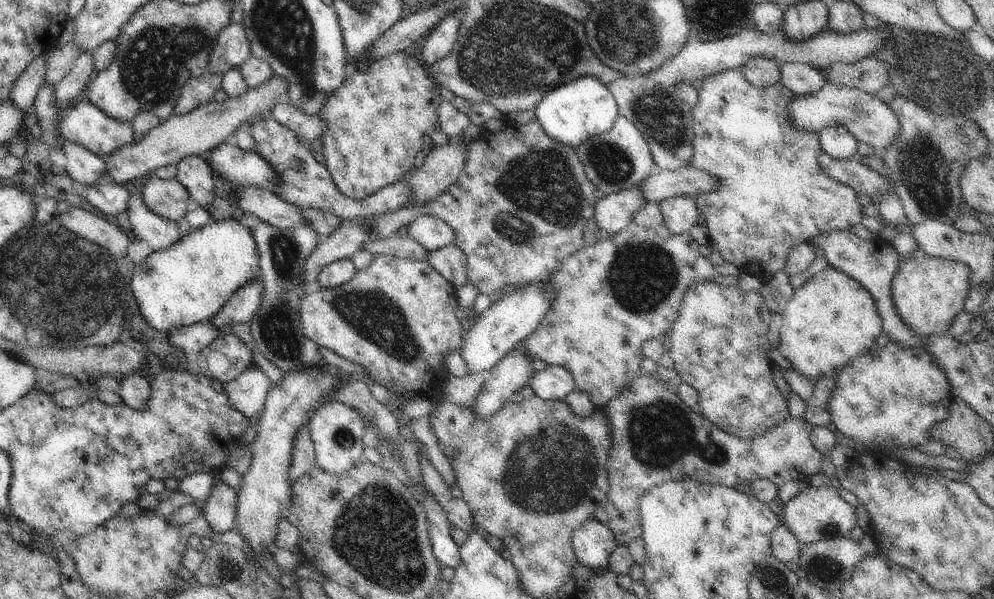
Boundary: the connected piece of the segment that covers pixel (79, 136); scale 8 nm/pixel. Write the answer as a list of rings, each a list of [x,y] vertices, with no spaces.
[[[85,98],[73,103],[67,111],[62,113],[57,129],[61,139],[72,140],[74,144],[80,144],[80,146],[88,148],[88,150],[103,158],[134,143],[134,124],[132,121],[120,122],[120,120],[114,120],[108,114],[104,114],[96,104],[92,104],[90,100]]]

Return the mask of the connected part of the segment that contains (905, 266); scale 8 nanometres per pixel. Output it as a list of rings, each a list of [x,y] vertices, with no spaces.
[[[916,253],[903,258],[892,277],[892,300],[902,322],[920,337],[947,333],[954,318],[964,310],[970,292],[970,268],[962,262]]]

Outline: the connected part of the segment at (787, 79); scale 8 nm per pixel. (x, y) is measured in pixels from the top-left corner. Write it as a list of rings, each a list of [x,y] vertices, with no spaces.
[[[783,63],[781,68],[782,86],[795,95],[816,94],[825,80],[825,73],[802,63]]]

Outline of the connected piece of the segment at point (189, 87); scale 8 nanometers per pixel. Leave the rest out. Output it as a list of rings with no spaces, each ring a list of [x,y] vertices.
[[[207,72],[202,76],[192,77],[182,87],[182,92],[176,106],[174,115],[188,114],[196,108],[200,108],[215,98],[216,92],[221,89],[224,73]]]

